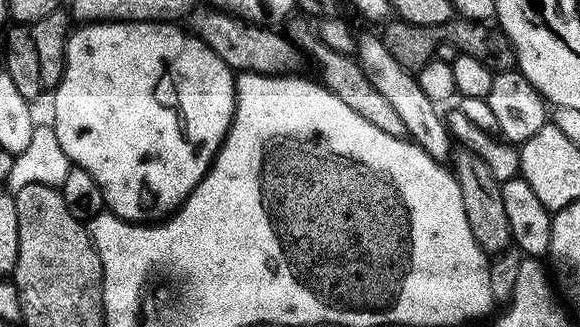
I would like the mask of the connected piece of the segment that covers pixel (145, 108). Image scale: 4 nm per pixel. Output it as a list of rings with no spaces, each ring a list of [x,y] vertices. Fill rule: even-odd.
[[[99,23],[79,26],[71,34],[66,50],[66,75],[53,92],[52,126],[64,153],[75,168],[86,170],[95,178],[96,184],[103,191],[107,208],[127,223],[138,225],[143,221],[162,221],[173,216],[190,198],[190,194],[202,184],[204,177],[214,166],[215,159],[222,151],[222,144],[226,141],[226,134],[234,124],[234,114],[238,108],[238,79],[235,71],[217,53],[211,51],[203,39],[189,30],[181,31],[182,29],[173,23]]]

